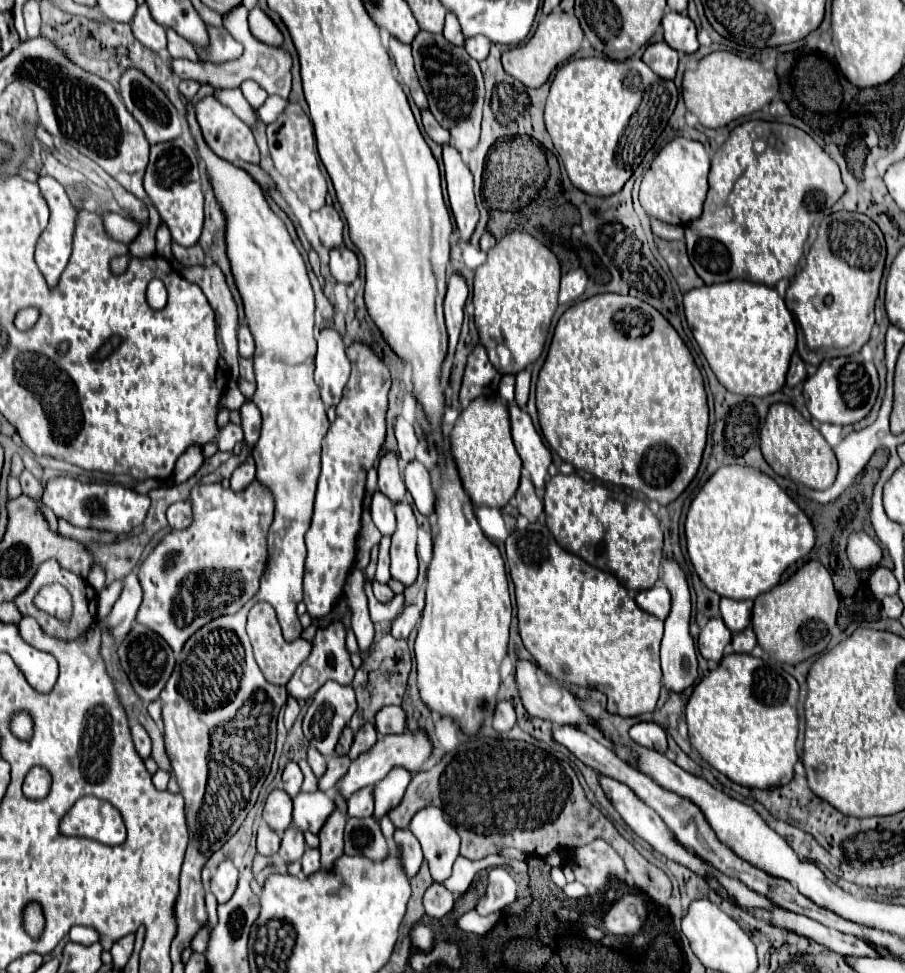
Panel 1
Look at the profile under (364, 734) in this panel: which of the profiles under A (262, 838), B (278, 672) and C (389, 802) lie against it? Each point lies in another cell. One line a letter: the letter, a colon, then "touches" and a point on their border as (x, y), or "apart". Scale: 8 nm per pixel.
A: apart
B: apart
C: apart

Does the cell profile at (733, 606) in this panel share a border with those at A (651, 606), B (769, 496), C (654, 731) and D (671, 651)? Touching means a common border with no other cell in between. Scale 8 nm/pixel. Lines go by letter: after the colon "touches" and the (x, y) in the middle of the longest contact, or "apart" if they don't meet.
A: apart
B: touches (735, 599)
C: apart
D: apart

